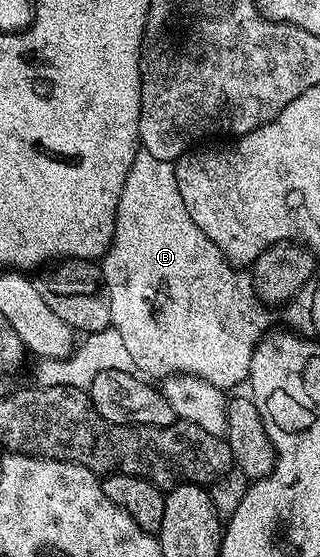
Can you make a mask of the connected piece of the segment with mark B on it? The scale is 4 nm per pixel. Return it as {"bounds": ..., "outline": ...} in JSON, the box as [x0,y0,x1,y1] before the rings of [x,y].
{"bounds":[100,150,272,392],"outline":[[[139,150],[120,193],[114,240],[102,256],[100,266],[101,282],[108,289],[112,305],[111,324],[116,333],[120,333],[143,376],[161,381],[167,375],[194,375],[224,392],[229,392],[237,383],[247,382],[252,353],[272,327],[271,308],[258,298],[253,274],[246,269],[236,269],[202,232],[200,225],[192,221],[192,213],[184,209],[180,185],[176,185],[174,163],[160,161],[160,157]]]}

